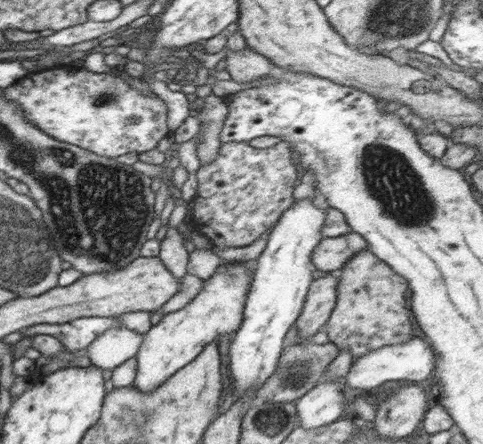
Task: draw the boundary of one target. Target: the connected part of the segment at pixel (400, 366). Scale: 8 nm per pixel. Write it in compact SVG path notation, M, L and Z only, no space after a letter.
M413 337L405 343L386 345L379 349L374 349L361 357L358 357L351 364L351 368L346 375L346 388L370 390L389 380L403 380L406 382L425 381L436 368L438 357L426 339Z

